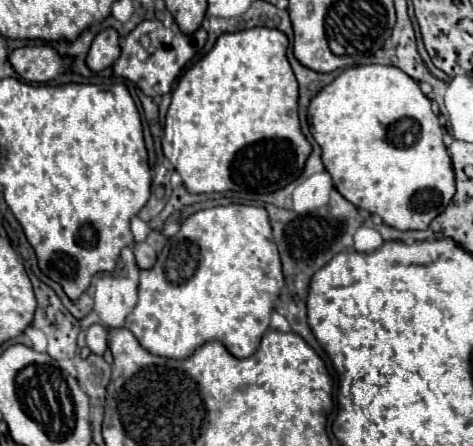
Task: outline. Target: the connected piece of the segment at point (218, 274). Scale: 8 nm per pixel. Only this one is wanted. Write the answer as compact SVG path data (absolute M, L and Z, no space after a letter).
M228 204L228 206L216 206L216 208L208 208L208 210L200 210L196 214L192 214L190 218L186 218L182 222L182 228L176 236L172 236L166 244L166 248L158 254L158 260L152 268L148 270L140 270L140 284L138 284L138 304L134 306L134 310L126 316L124 326L136 336L136 340L142 344L142 348L146 348L150 354L156 356L164 356L164 358L174 358L174 360L184 360L188 356L192 356L196 352L196 348L200 348L202 344L210 342L210 340L220 340L230 354L238 356L238 358L246 358L252 356L254 350L258 348L264 332L268 330L270 324L270 314L274 310L274 302L278 298L282 290L282 268L280 268L280 256L278 256L278 248L272 240L272 228L270 228L270 220L268 220L268 212L260 206L244 206L244 204Z

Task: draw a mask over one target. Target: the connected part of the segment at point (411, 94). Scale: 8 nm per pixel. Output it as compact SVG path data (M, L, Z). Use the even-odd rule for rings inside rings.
M366 64L346 68L330 82L308 108L310 132L322 148L322 160L334 180L334 188L356 208L368 210L396 230L426 230L430 222L450 204L456 192L452 158L442 142L442 126L432 112L432 102L422 94L418 82L396 66Z

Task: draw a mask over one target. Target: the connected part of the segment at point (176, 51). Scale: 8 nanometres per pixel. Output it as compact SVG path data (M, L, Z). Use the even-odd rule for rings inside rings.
M144 20L122 40L122 56L114 64L114 74L136 82L136 86L146 96L152 96L152 98L156 96L156 82L158 82L160 94L168 94L172 90L172 84L176 82L176 78L186 68L186 64L204 48L204 42L206 42L204 28L196 30L192 36L188 36L188 34L182 34L176 24L172 28L164 28L160 20ZM142 36L150 38L148 48L142 48L142 44L140 44Z

